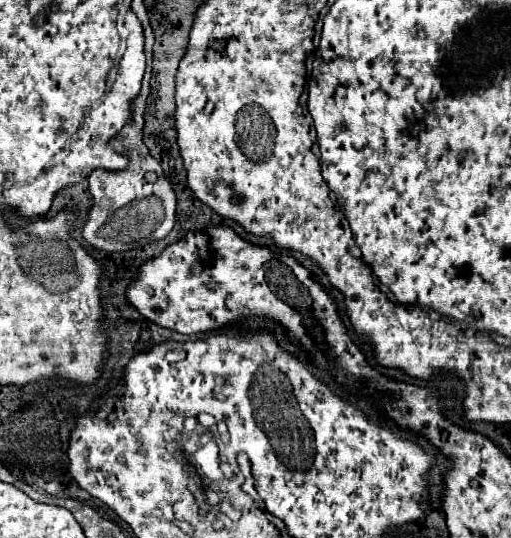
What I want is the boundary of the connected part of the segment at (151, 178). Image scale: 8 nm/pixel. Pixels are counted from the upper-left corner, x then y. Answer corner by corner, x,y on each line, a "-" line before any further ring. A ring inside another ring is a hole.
145,143
129,153
133,163
123,171
105,171
97,169
89,175
89,193
93,205
89,209
87,221
83,225
83,239
97,251
117,253
131,245
131,241
141,239
163,239
175,225
175,193
165,179
161,165
149,155
-
153,201
159,201
163,213
153,213

